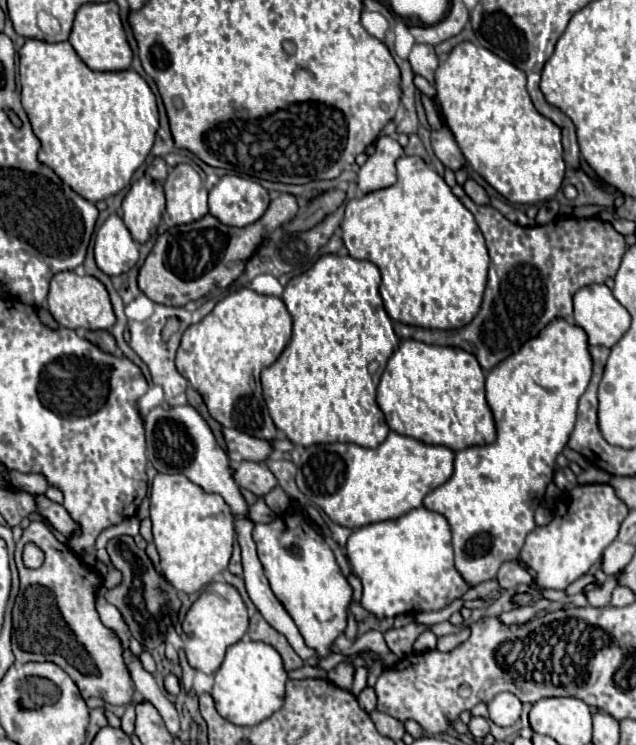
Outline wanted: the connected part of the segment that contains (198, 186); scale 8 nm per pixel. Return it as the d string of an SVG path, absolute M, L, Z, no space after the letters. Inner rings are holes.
M177 165L165 181L166 207L163 220L171 228L191 223L209 213L207 189L191 165Z

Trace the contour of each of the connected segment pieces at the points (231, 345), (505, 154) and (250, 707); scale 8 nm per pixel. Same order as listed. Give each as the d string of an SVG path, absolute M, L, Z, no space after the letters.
M239 289L221 299L199 323L191 325L177 349L177 371L201 393L209 413L223 427L233 427L261 439L275 439L277 427L261 395L261 369L275 363L291 337L291 315L279 297Z
M469 41L453 47L435 71L443 115L467 163L507 201L535 205L561 189L565 161L559 127L537 113L525 83L523 71Z
M239 641L227 649L225 661L215 673L211 697L221 717L233 725L257 725L269 719L285 701L287 671L283 669L281 655L267 643Z

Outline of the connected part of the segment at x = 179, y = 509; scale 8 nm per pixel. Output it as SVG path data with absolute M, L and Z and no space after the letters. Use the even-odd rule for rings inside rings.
M155 475L153 487L151 487L151 521L153 521L153 539L155 547L159 551L159 565L169 579L169 583L183 593L197 593L205 585L211 583L211 579L219 573L223 573L229 565L233 541L235 541L235 529L233 519L227 503L217 493L203 493L195 483L191 483L185 475Z

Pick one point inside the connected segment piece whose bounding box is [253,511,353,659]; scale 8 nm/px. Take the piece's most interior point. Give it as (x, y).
(301, 568)

